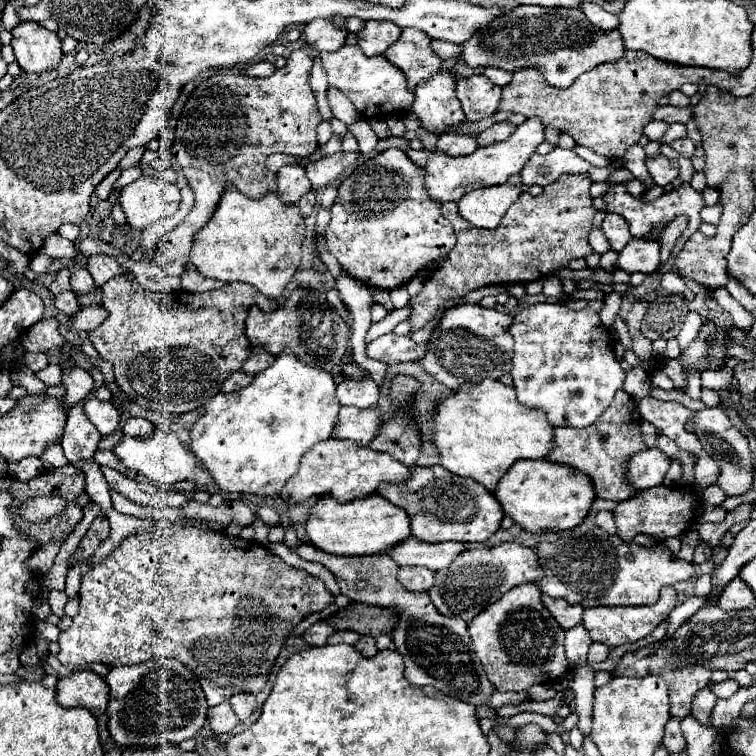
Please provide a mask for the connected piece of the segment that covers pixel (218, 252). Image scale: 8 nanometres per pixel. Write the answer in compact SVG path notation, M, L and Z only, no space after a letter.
M229 184L209 222L195 232L189 256L203 276L225 282L247 282L277 300L301 264L305 234L307 226L301 208L297 204L283 204L279 192L267 192L263 198L253 200L235 188L235 184Z

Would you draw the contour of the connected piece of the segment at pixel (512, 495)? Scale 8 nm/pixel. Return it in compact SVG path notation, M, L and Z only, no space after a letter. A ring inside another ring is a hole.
M517 460L499 480L493 496L499 500L505 516L515 520L523 530L545 532L579 526L589 514L595 492L589 476L571 466L549 460Z

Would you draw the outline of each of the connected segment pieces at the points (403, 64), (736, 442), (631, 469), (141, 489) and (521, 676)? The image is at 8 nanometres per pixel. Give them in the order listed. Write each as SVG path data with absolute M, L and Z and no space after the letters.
M403 28L395 44L385 52L385 58L399 66L407 76L407 86L415 88L441 68L441 60L429 48L431 38L419 28Z
M705 408L691 420L695 424L695 434L699 436L703 448L711 458L719 464L719 478L717 486L727 494L727 496L741 496L753 488L753 466L751 466L751 448L749 440L731 424L731 420L723 414L723 410L717 408Z
M647 448L647 450L635 452L627 460L625 482L631 488L635 488L637 492L659 486L659 484L663 484L669 464L671 464L671 458L665 456L661 450Z
M101 468L107 484L121 492L125 498L129 498L131 502L135 504L141 504L141 506L151 506L151 508L163 508L167 506L165 504L165 498L173 498L173 506L183 506L187 502L187 496L183 492L177 492L177 490L165 490L165 488L159 488L151 482L139 482L139 480L131 480L123 474L119 474L117 470L111 470L111 468Z
M533 582L511 588L503 594L503 598L475 616L475 620L469 622L469 634L475 656L481 660L489 680L501 692L519 692L531 688L533 684L549 684L569 670L563 646L565 632L559 624L555 624L555 618L547 612L547 608L543 608L541 592Z

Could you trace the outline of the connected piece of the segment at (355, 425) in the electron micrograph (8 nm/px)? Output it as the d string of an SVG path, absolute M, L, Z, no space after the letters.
M343 406L339 410L335 432L331 434L331 438L349 438L363 446L369 446L371 440L379 434L381 424L383 424L383 414L377 406L367 410Z

